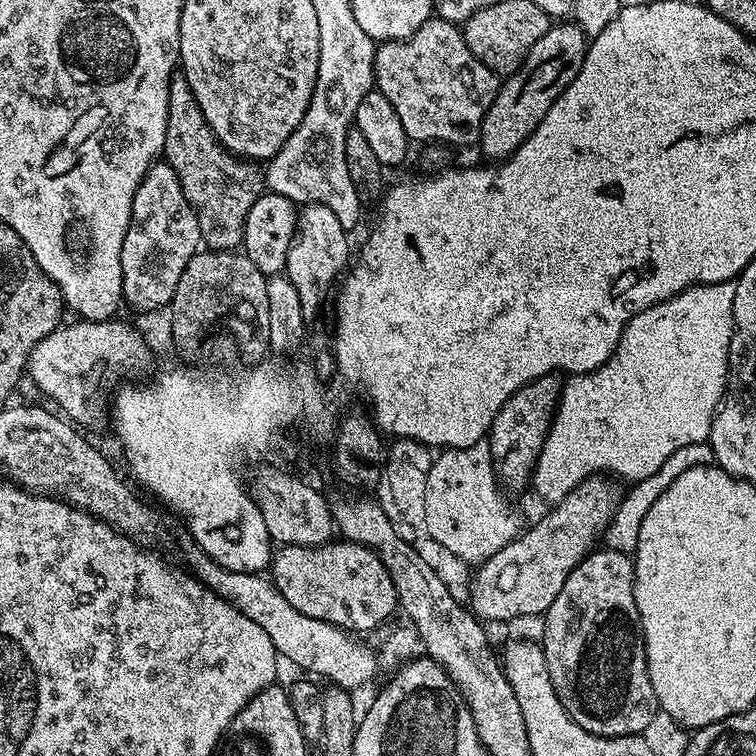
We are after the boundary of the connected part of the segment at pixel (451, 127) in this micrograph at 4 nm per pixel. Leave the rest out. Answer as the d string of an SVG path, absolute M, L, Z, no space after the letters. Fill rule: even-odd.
M430 18L410 38L405 40L386 40L376 49L374 58L376 71L375 91L386 94L390 106L394 106L398 118L402 121L402 130L406 130L409 141L425 140L428 146L449 146L448 144L475 145L480 138L482 118L494 102L501 81L482 62L470 54L466 46L464 33L449 20Z

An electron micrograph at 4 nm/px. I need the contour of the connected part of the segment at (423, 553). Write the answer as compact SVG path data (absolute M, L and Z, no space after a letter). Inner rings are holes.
M397 439L392 448L388 448L384 463L381 465L380 478L374 490L376 499L393 525L398 538L418 548L420 556L428 563L436 561L439 545L429 542L426 528L425 482L433 457L427 445L416 440Z

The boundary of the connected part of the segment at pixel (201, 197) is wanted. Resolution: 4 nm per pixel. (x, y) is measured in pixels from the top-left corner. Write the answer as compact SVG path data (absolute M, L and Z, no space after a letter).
M182 74L173 76L170 82L170 106L166 118L166 142L162 153L163 159L178 174L178 182L182 182L182 194L190 202L194 214L198 218L201 241L209 249L226 252L241 247L244 239L244 223L246 214L250 214L250 206L265 191L266 180L255 163L239 156L233 156L228 149L221 146L216 135L206 122L206 114L202 114L202 106L198 106L198 98L194 98L194 90L190 90L190 82Z

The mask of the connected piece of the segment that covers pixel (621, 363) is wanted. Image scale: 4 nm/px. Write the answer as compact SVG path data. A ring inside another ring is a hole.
M735 283L726 284L694 284L692 287L680 292L676 296L664 300L661 304L655 304L652 308L647 308L632 316L630 322L624 327L624 333L620 339L620 344L616 348L616 353L600 368L595 368L593 372L576 374L572 380L563 385L555 413L552 417L552 424L548 428L548 433L544 439L542 450L536 459L536 465L532 467L530 477L531 491L536 491L542 499L548 500L549 505L557 504L566 494L570 494L590 476L597 474L616 474L621 472L628 479L628 482L635 482L654 474L662 462L674 454L682 446L689 446L691 443L702 443L707 441L710 430L712 429L712 419L716 416L716 410L723 400L725 391L728 387L728 347L732 337L732 311L734 310L734 290Z

